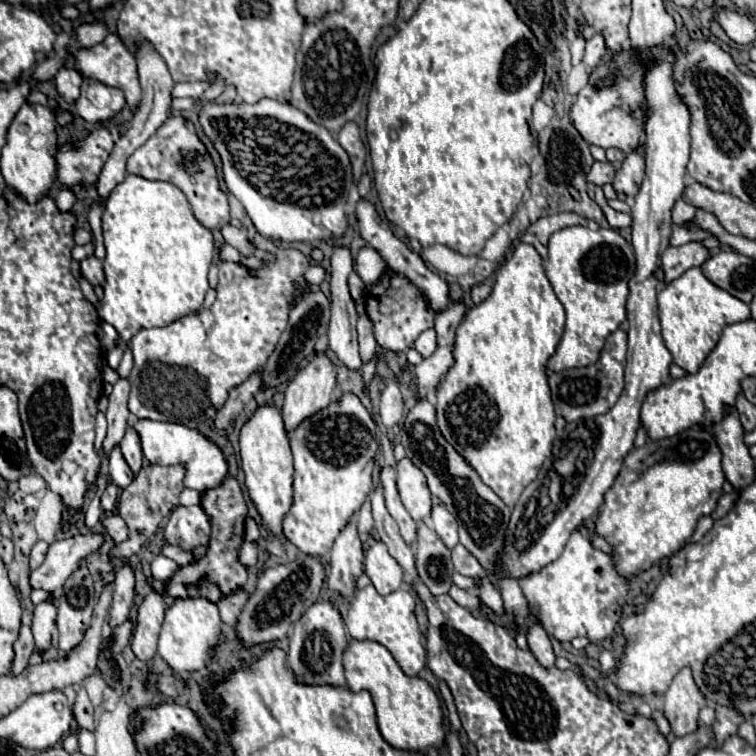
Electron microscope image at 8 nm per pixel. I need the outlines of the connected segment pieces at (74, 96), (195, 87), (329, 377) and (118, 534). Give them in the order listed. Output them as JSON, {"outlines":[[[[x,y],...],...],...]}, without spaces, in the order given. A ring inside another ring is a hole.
{"outlines":[[[[60,68],[60,72],[56,74],[54,82],[56,82],[58,94],[60,94],[66,102],[74,104],[74,102],[78,100],[78,96],[80,96],[80,86],[82,86],[82,74],[80,74],[78,70],[74,70],[74,68]]],[[[210,80],[176,84],[174,90],[172,90],[172,96],[174,96],[174,98],[200,98],[208,86],[210,86]],[[206,82],[208,82],[208,84],[206,84]]],[[[320,352],[310,364],[300,368],[286,388],[282,416],[286,430],[296,428],[300,420],[316,414],[332,402],[336,390],[336,370],[330,358]]],[[[114,514],[114,516],[110,516],[110,518],[104,520],[104,532],[106,532],[108,536],[112,536],[116,544],[128,540],[128,536],[130,536],[126,522],[124,522],[122,516],[118,516],[118,514]]]]}

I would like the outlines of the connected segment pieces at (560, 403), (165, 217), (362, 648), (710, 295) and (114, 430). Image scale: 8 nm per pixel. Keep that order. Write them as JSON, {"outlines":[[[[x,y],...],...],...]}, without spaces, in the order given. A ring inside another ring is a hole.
{"outlines":[[[[618,328],[606,338],[604,350],[596,364],[586,368],[574,368],[564,370],[560,374],[552,372],[548,376],[550,390],[552,390],[552,402],[558,416],[562,416],[566,422],[574,422],[580,418],[592,418],[598,414],[608,412],[612,404],[616,404],[622,388],[624,388],[624,366],[626,366],[626,348],[628,348],[628,336],[626,330]],[[616,358],[616,360],[612,360]]],[[[126,176],[126,180],[116,186],[112,196],[106,202],[102,214],[102,230],[104,230],[104,296],[96,302],[98,316],[112,324],[120,337],[120,343],[106,354],[106,363],[116,370],[122,360],[123,350],[127,348],[128,340],[140,328],[164,326],[180,316],[186,316],[198,310],[204,302],[204,294],[210,288],[208,284],[208,268],[214,258],[214,236],[202,226],[192,214],[190,202],[186,194],[170,182],[152,182],[142,176]]],[[[350,640],[348,652],[344,652],[344,668],[348,688],[366,688],[374,700],[378,728],[384,740],[406,752],[426,752],[428,748],[446,746],[444,712],[434,688],[420,676],[406,676],[392,654],[378,642]]],[[[690,268],[658,294],[658,318],[662,324],[662,338],[672,354],[672,360],[688,374],[696,374],[722,336],[722,328],[748,320],[750,306],[712,284],[704,276],[702,268]]],[[[120,378],[116,384],[114,384],[114,390],[110,394],[110,404],[108,404],[108,410],[106,410],[106,418],[108,418],[108,436],[104,440],[104,446],[102,450],[104,452],[110,452],[116,444],[120,444],[124,432],[126,432],[126,426],[128,426],[128,420],[130,420],[130,410],[128,410],[128,394],[130,394],[130,382],[128,378]]]]}

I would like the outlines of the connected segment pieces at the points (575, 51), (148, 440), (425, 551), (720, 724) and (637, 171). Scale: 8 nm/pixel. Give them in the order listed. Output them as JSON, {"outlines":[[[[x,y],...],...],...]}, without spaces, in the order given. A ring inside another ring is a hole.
{"outlines":[[[[572,36],[572,40],[570,40],[570,52],[572,52],[572,64],[576,66],[582,60],[582,56],[584,56],[584,38],[580,38],[580,36]]],[[[138,420],[134,422],[134,428],[140,434],[142,452],[150,463],[162,464],[162,466],[182,464],[186,468],[186,478],[184,478],[186,488],[206,492],[210,488],[220,486],[228,478],[228,460],[224,452],[200,430],[176,422],[154,422],[154,420]]],[[[418,524],[416,536],[416,570],[424,584],[430,588],[434,596],[446,594],[452,586],[454,566],[450,560],[450,550],[440,540],[440,536],[426,524]]],[[[716,706],[716,720],[712,724],[712,730],[714,730],[714,736],[716,736],[716,744],[722,744],[728,736],[736,734],[744,720],[746,718],[736,708]]],[[[642,148],[632,150],[624,162],[620,164],[620,170],[616,168],[616,176],[612,186],[616,188],[616,192],[624,192],[626,196],[636,196],[636,192],[640,190],[640,180],[644,178],[644,152]]]]}

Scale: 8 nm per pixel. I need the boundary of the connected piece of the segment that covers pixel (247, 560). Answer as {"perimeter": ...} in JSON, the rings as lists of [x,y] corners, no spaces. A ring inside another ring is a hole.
{"perimeter":[[[244,541],[240,547],[240,562],[246,568],[256,564],[257,562],[257,546],[255,543]]]}

